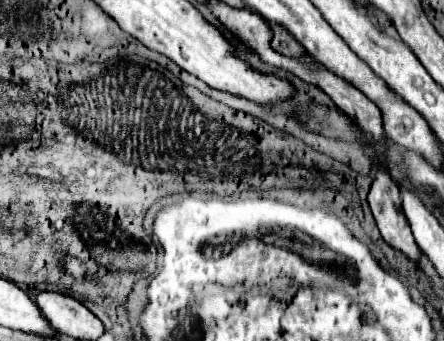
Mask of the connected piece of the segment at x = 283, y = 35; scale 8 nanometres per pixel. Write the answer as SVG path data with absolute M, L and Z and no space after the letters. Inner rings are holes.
M268 22L268 26L272 28L272 40L270 40L270 44L272 44L272 48L276 52L280 52L284 56L290 56L290 58L300 58L300 56L308 54L304 50L304 46L284 28L284 24L272 24L272 22Z

